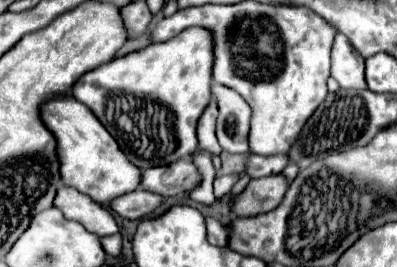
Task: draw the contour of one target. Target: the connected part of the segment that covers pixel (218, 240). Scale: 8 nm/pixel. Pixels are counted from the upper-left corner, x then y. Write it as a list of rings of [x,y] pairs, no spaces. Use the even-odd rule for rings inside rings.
[[[206,218],[206,230],[208,230],[208,242],[216,246],[226,246],[228,242],[228,230],[222,226],[216,218]]]

